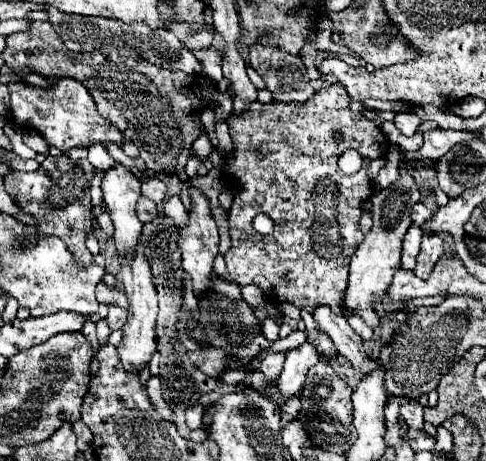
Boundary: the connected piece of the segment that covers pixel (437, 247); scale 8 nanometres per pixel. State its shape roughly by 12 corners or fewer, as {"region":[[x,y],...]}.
{"region":[[425,234],[415,276],[427,278],[445,252],[443,238]]}

